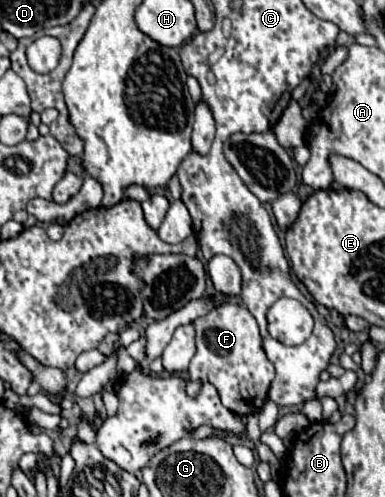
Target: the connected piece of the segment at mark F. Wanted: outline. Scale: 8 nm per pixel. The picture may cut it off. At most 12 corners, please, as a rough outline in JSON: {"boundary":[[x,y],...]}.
{"boundary":[[225,302],[193,322],[187,394],[211,382],[257,414],[275,378],[251,312]]}

